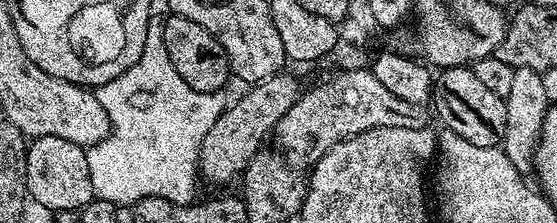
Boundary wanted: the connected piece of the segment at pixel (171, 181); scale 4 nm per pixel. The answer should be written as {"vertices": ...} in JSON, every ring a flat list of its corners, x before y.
{"vertices":[[156,17,148,19,142,56,122,76,94,90,112,125,106,140,87,147,92,192,102,202,165,198,179,206,189,205,197,197,200,145,226,105,223,93,194,92,178,76,166,52,164,18]]}

